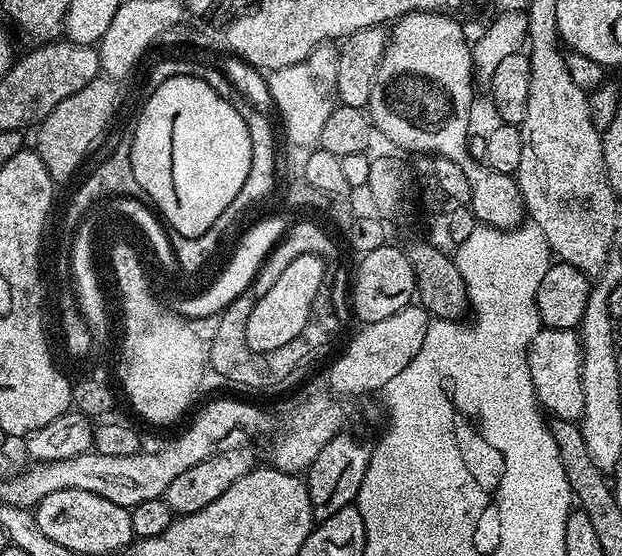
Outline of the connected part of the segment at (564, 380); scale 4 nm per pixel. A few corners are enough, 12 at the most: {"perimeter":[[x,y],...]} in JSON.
{"perimeter":[[542,327],[527,367],[537,404],[558,421],[583,415],[581,339]]}

